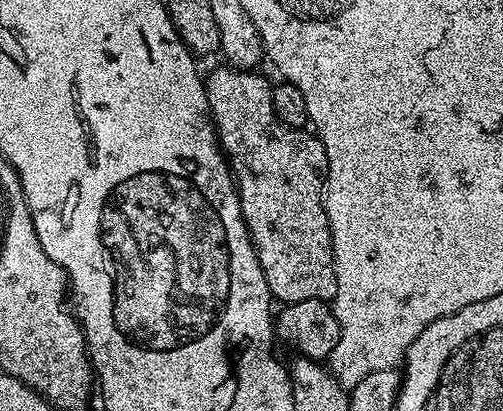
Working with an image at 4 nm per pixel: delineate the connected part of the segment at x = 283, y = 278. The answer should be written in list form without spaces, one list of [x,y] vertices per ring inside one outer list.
[[[222,65],[205,79],[211,118],[219,136],[219,145],[227,157],[231,177],[241,201],[241,213],[251,238],[251,244],[265,273],[272,300],[280,304],[297,301],[334,300],[337,293],[337,273],[331,244],[331,230],[323,208],[323,188],[327,174],[327,154],[319,136],[307,129],[286,127],[280,123],[271,104],[272,80],[258,75],[258,70],[241,71]]]

